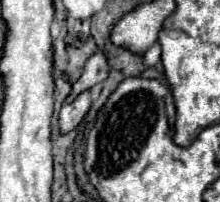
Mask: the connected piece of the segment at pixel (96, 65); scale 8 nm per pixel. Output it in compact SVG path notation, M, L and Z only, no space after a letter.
M95 51L93 57L87 61L85 65L85 71L83 75L79 77L79 81L73 85L71 93L67 95L67 103L71 103L79 93L83 91L89 91L91 87L95 87L97 83L103 83L107 79L107 73L109 73L109 63L105 59L105 55L101 51Z

